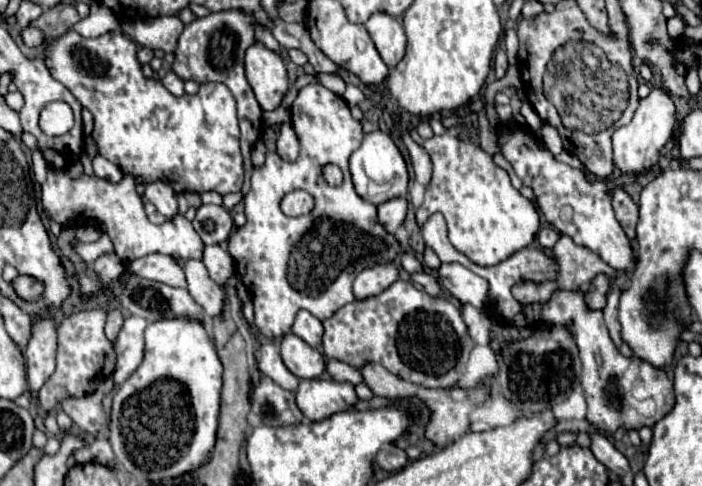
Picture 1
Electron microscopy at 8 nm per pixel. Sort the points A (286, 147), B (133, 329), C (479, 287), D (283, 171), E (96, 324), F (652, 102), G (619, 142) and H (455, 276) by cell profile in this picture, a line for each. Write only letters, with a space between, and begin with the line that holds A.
A
B
C H
D
E
F G

